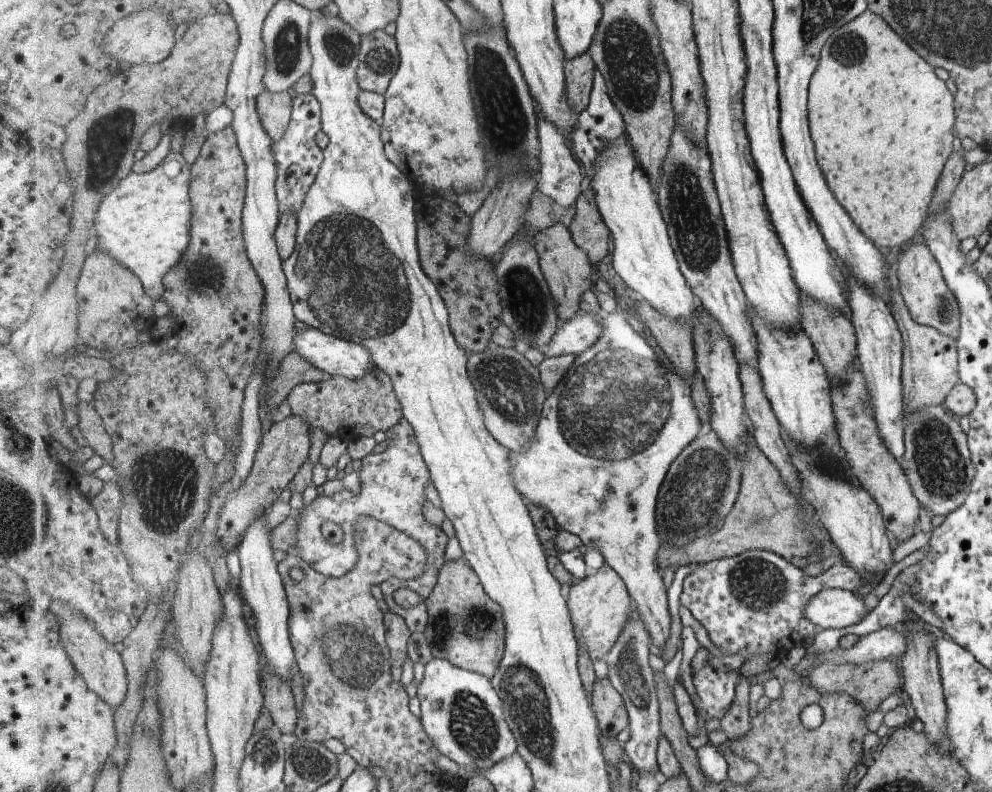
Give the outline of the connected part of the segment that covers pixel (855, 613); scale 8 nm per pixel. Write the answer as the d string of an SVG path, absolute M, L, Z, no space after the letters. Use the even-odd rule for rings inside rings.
M829 589L820 592L808 606L806 615L821 630L849 628L863 622L872 612L865 598L847 589Z

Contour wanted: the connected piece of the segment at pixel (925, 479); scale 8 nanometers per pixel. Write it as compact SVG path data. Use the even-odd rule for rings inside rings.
M928 406L907 416L903 439L904 454L899 463L917 502L931 516L951 513L964 501L975 476L971 452L965 446L965 434L959 424L943 408Z

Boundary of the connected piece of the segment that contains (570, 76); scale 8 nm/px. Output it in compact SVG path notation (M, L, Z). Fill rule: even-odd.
M590 53L566 61L566 95L571 108L578 115L587 109L591 102L596 67Z

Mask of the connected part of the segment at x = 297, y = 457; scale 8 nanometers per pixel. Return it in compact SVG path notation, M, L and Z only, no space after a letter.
M289 415L286 418L277 417L271 426L264 430L261 440L261 448L255 458L255 470L245 482L245 488L241 488L233 498L229 498L227 506L221 512L219 522L219 540L221 548L225 552L231 552L233 548L240 546L248 528L263 514L269 512L275 500L283 498L289 491L289 486L300 472L300 468L309 460L311 450L311 436L309 436L310 424L300 416Z

